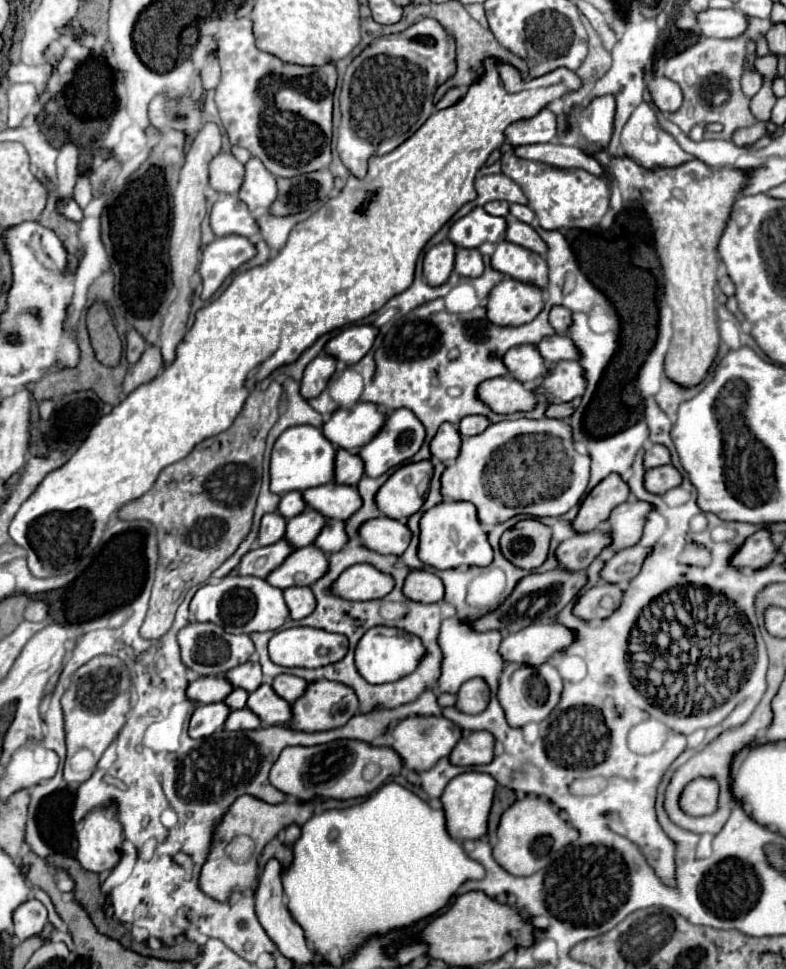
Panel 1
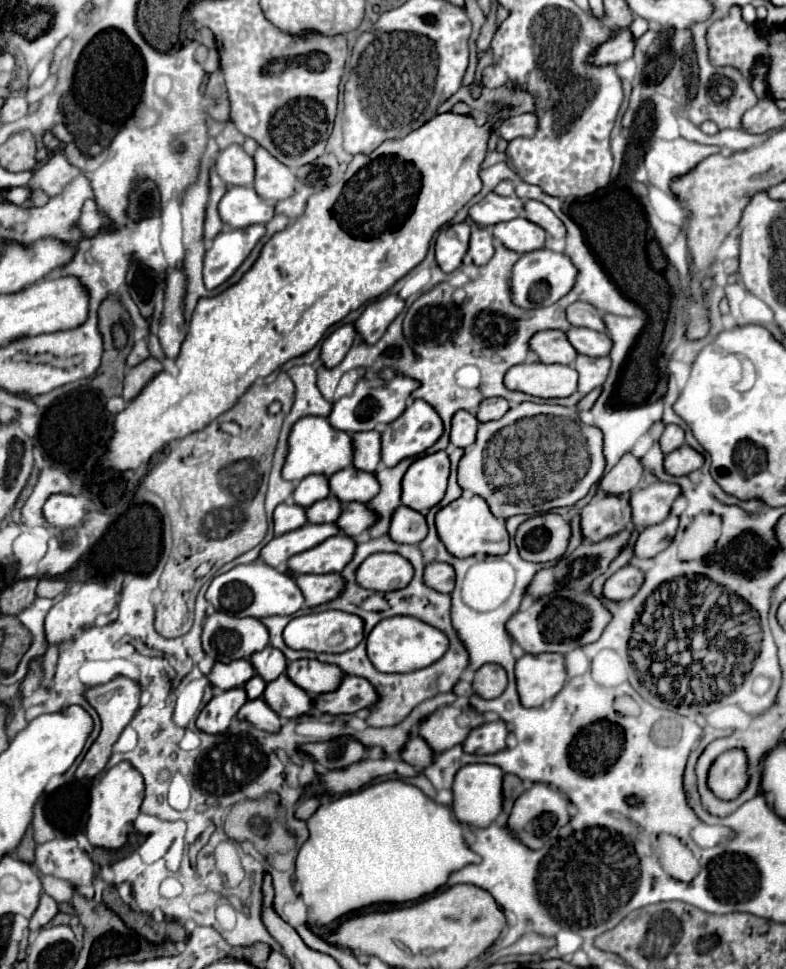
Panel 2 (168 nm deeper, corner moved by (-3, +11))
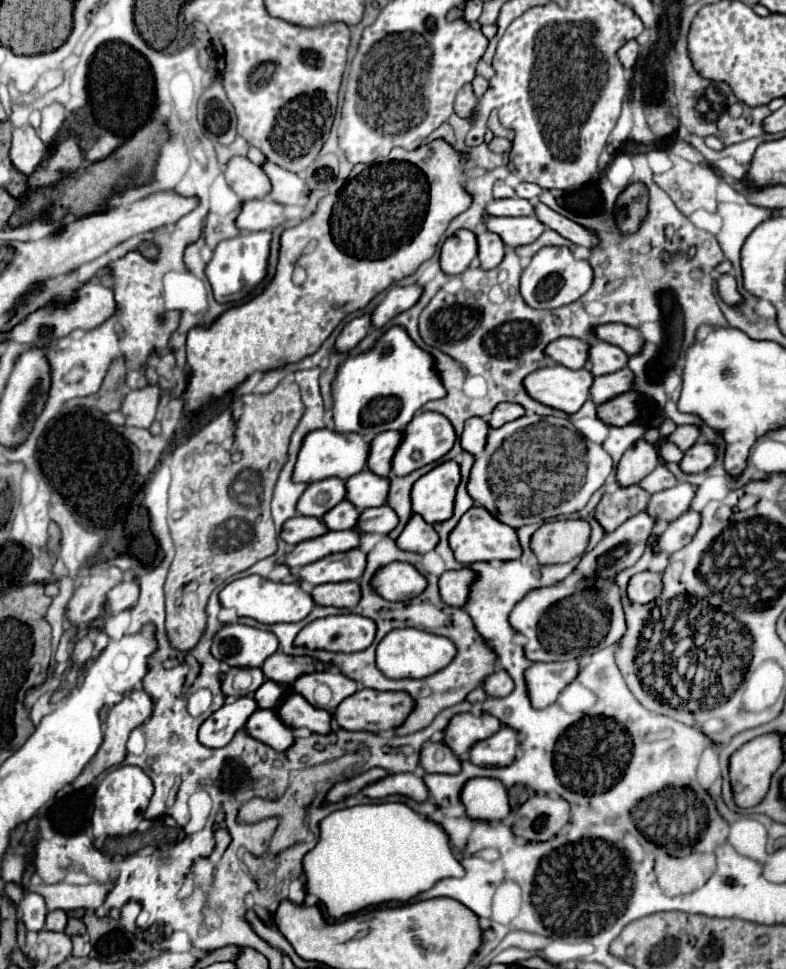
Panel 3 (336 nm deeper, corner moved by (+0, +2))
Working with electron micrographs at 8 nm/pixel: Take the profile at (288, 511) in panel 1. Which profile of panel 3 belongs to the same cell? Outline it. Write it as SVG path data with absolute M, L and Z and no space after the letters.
M339 477L321 479L307 487L303 497L299 499L297 511L299 511L299 515L323 517L337 503L341 503L345 499L345 495L347 495L347 489L345 489L343 479L339 479Z

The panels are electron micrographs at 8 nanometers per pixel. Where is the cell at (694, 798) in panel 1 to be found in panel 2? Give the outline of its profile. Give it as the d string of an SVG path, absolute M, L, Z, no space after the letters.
M728 750L708 770L708 788L720 800L734 800L746 788L746 754Z

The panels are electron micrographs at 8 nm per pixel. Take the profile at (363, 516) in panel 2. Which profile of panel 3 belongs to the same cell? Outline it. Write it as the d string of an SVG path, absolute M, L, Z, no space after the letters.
M381 505L381 507L373 507L373 509L365 509L359 517L359 525L357 529L361 533L379 533L379 535L387 535L391 533L399 523L397 513L389 507L389 505Z

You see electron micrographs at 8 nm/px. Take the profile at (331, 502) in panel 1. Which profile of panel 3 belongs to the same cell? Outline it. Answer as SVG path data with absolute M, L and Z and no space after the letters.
M369 469L357 473L355 477L347 479L347 499L359 509L367 507L381 507L387 503L389 495L389 479L375 475Z

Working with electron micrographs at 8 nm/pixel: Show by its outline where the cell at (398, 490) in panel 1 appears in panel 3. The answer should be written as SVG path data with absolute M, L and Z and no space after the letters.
M445 461L433 467L413 485L413 513L419 513L427 523L443 523L451 519L459 481L461 469L457 461Z

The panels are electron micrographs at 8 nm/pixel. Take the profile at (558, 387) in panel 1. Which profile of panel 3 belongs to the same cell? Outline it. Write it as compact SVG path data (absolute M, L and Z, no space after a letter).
M621 369L619 373L609 373L603 377L595 377L595 385L591 387L591 397L597 405L611 401L613 397L627 393L633 389L633 381L635 375L631 373L631 369Z

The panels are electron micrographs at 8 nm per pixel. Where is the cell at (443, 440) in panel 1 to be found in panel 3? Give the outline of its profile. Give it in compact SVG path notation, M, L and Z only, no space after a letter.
M471 417L467 423L465 423L465 431L461 435L461 447L467 451L467 453L481 453L485 449L485 443L487 443L487 433L489 433L489 423L481 417Z

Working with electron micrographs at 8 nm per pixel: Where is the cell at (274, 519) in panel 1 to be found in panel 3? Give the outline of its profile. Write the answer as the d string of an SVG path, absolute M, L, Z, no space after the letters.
M297 515L297 517L293 517L291 521L287 521L287 523L283 525L281 539L283 539L285 543L289 543L289 545L297 545L297 543L301 543L301 541L321 537L321 535L325 535L327 531L329 531L329 529L327 529L327 525L323 523L323 519Z

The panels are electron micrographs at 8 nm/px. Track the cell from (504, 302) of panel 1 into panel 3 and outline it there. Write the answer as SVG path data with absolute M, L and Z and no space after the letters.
M543 247L521 275L521 295L533 309L555 309L577 301L593 283L593 267L587 259L575 259L569 247Z

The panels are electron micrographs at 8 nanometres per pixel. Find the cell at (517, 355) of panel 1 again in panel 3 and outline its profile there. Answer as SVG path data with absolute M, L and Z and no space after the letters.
M561 337L547 347L547 355L569 369L581 369L589 359L589 343L577 337Z

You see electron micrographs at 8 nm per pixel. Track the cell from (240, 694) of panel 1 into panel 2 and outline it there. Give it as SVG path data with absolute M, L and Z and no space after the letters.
M252 676L252 678L244 684L244 690L246 690L246 694L248 694L248 700L260 698L262 692L264 692L264 686L266 686L266 682L264 682L260 676Z

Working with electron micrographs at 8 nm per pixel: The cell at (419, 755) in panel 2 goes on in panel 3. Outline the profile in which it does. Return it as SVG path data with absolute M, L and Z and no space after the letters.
M429 743L421 749L421 767L427 773L449 773L461 771L461 759L445 743Z

